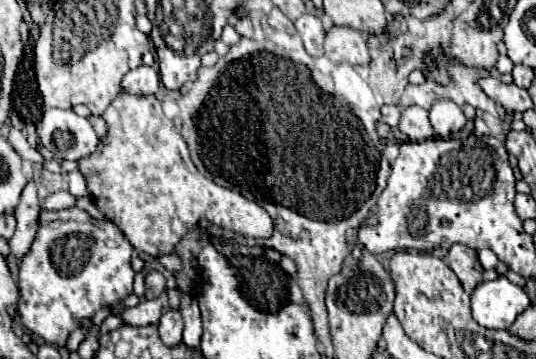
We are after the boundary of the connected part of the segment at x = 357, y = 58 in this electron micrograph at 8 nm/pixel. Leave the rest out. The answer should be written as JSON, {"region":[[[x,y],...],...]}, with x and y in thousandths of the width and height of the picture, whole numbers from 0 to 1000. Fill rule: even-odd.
{"region":[[[619,72],[619,84],[608,95],[604,117],[604,150],[623,178],[672,178],[683,184],[690,173],[683,100],[675,89],[664,89],[660,78],[646,72]]]}

